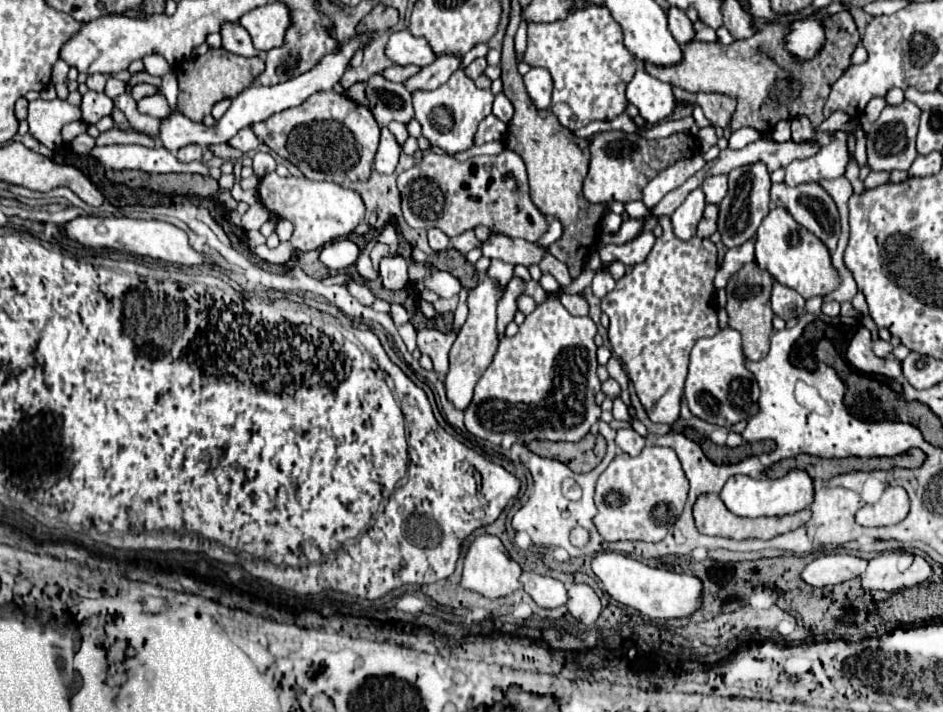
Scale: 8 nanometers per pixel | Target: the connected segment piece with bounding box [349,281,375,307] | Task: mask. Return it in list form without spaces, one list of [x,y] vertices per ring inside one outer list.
[[[355,281],[349,283],[349,293],[351,293],[361,305],[367,305],[367,307],[371,307],[373,301],[375,301],[375,295],[373,295],[365,285],[357,285]]]

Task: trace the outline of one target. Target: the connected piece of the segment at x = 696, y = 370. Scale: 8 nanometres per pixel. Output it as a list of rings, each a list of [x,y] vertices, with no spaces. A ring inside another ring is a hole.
[[[725,327],[717,335],[699,339],[695,343],[683,393],[693,415],[721,427],[731,427],[737,421],[747,421],[753,413],[757,413],[759,387],[753,373],[749,373],[745,367],[739,331]]]

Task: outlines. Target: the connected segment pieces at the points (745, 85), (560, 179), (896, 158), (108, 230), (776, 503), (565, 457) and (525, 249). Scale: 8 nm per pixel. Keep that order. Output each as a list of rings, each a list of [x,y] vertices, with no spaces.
[[[839,11],[827,17],[827,21],[823,21],[823,27],[825,45],[813,59],[807,61],[799,61],[785,51],[785,35],[791,31],[791,25],[773,23],[765,25],[751,39],[735,41],[733,45],[691,41],[683,47],[685,57],[681,65],[673,65],[673,69],[653,69],[653,65],[645,65],[645,71],[659,81],[671,83],[673,87],[681,87],[689,93],[723,93],[735,97],[737,119],[731,123],[733,131],[741,127],[753,127],[759,133],[769,133],[781,119],[799,115],[809,117],[811,123],[821,123],[825,119],[823,105],[827,101],[831,85],[843,75],[845,67],[849,67],[851,53],[859,43],[859,33],[849,11]]]
[[[519,75],[509,77],[505,81],[505,93],[515,107],[515,115],[507,127],[505,147],[523,157],[523,161],[527,165],[527,175],[529,175],[529,195],[531,195],[531,201],[537,205],[537,209],[543,215],[555,217],[563,223],[563,235],[559,241],[555,241],[549,247],[549,251],[557,259],[567,263],[571,277],[577,279],[583,271],[585,259],[593,251],[597,251],[597,243],[601,237],[599,235],[601,219],[609,213],[609,207],[587,203],[583,197],[583,191],[581,191],[581,183],[583,183],[583,179],[587,175],[587,167],[589,167],[589,141],[577,139],[569,129],[565,129],[557,121],[557,117],[553,117],[553,113],[541,111],[527,99],[521,99],[519,97],[521,93],[517,89],[517,85],[521,85],[521,83],[523,81],[519,79]]]
[[[905,99],[901,105],[887,105],[881,111],[879,119],[869,125],[869,129],[867,129],[867,159],[869,159],[869,167],[873,171],[893,171],[893,169],[907,171],[911,167],[915,157],[919,155],[915,149],[919,115],[921,115],[921,109],[915,103]]]
[[[75,217],[73,221],[63,223],[61,231],[63,237],[79,241],[85,247],[117,249],[117,251],[153,257],[175,265],[209,265],[209,261],[189,245],[187,233],[165,221],[145,221],[145,219],[131,219],[131,217]]]
[[[789,471],[779,479],[751,479],[747,475],[733,475],[719,493],[727,509],[741,517],[763,517],[763,515],[793,515],[813,503],[813,479],[805,471]]]
[[[587,433],[577,443],[531,441],[527,447],[533,449],[533,453],[537,453],[539,457],[557,459],[557,461],[569,465],[575,473],[587,473],[587,471],[595,469],[601,463],[601,459],[605,457],[605,439],[599,433]]]
[[[493,233],[487,243],[483,245],[483,255],[489,259],[501,259],[511,265],[533,265],[539,263],[543,257],[545,249],[537,247],[535,243],[521,241],[521,239],[511,239],[507,235]]]

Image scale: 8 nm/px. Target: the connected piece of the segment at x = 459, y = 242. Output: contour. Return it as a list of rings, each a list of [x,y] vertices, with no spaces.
[[[465,231],[465,233],[461,233],[461,235],[455,235],[455,237],[451,239],[451,243],[453,243],[453,247],[455,247],[459,253],[463,253],[463,255],[467,255],[473,247],[481,247],[481,241],[477,241],[477,237],[475,237],[473,231]]]

